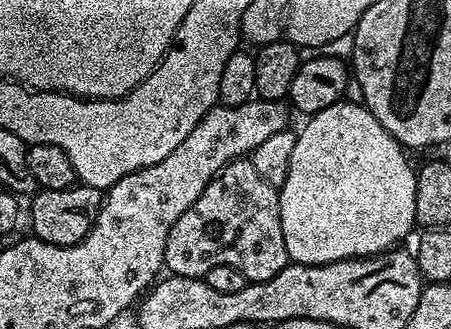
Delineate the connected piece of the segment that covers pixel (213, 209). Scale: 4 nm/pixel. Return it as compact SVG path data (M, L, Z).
M249 159L230 161L211 183L207 183L203 195L199 195L199 199L195 199L195 203L191 203L191 207L187 207L187 211L183 211L179 219L175 219L171 235L167 235L165 269L175 277L204 278L211 267L226 265L235 267L235 271L243 271L246 282L266 281L279 275L279 271L283 271L283 267L288 264L290 259L287 255L287 243L283 243L278 190L267 183L263 175L259 175Z

